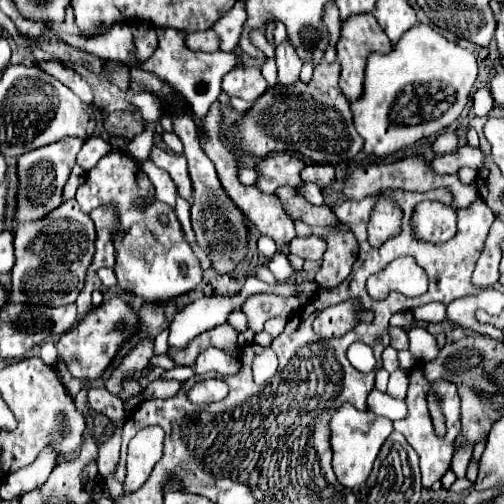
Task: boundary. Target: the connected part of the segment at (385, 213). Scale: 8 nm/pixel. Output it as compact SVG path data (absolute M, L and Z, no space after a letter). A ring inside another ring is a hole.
M384 199L378 201L374 207L370 225L368 225L370 243L376 245L380 241L380 245L382 245L388 237L396 235L400 229L400 217L402 217L402 213L394 203L384 201Z

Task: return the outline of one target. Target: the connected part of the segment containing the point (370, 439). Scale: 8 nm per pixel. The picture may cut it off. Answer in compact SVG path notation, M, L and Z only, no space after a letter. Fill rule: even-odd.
M342 403L340 409L332 415L330 423L330 447L332 447L332 469L336 473L336 479L346 487L354 489L362 485L368 479L368 473L372 471L372 463L388 439L388 435L394 431L392 421L386 417L380 417L372 411L358 411L350 403Z

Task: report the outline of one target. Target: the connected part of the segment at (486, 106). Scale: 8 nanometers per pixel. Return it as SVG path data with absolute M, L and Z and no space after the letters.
M478 89L474 93L474 103L472 103L472 111L476 117L484 117L490 109L492 109L494 101L492 101L492 95L490 95L490 89Z

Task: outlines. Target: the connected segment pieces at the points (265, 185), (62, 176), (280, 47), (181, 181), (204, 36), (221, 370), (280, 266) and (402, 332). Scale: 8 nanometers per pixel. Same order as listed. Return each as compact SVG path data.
M288 153L268 155L262 161L258 161L254 167L258 171L258 179L254 185L268 195L276 195L276 189L284 185L298 189L304 183L300 177L300 171L304 167L306 163L300 157L294 157Z
M66 137L64 141L56 141L52 145L28 151L18 157L18 205L14 213L14 225L26 223L26 221L38 221L44 219L50 211L54 211L62 203L62 189L68 181L68 175L74 167L76 153L80 151L84 141L76 137Z
M288 39L276 45L276 65L278 65L278 81L288 85L294 83L302 69L302 59L298 57L296 49Z
M154 145L152 151L150 151L150 159L158 167L162 167L170 173L170 177L174 179L174 183L178 187L178 195L190 203L192 201L192 179L188 175L184 155L176 155L176 153L170 153L170 151L160 149L158 145Z
M200 31L200 33L188 33L186 35L186 47L194 51L204 51L212 53L218 51L218 37L214 31Z
M208 347L206 351L202 351L196 359L196 375L208 373L208 371L216 371L218 375L226 377L226 375L234 375L240 371L240 359L232 357L226 351Z
M276 253L276 255L272 257L272 261L268 263L268 267L272 269L272 273L274 273L278 279L286 279L286 275L290 275L290 271L292 271L284 259L286 259L284 255Z
M390 327L390 333L392 333L392 347L396 351L402 351L402 349L408 349L408 331L406 329L400 329L400 327Z

